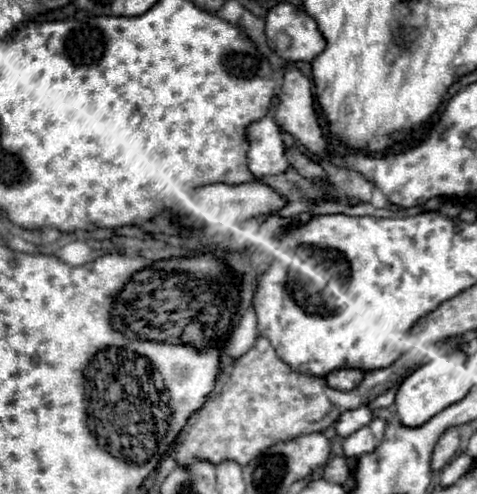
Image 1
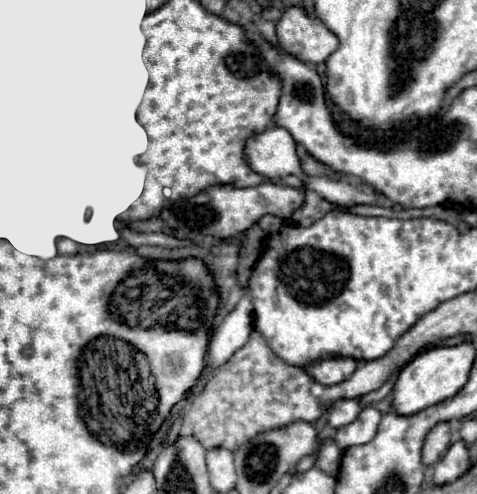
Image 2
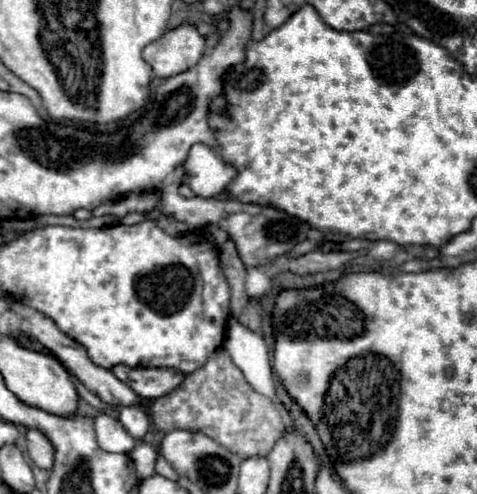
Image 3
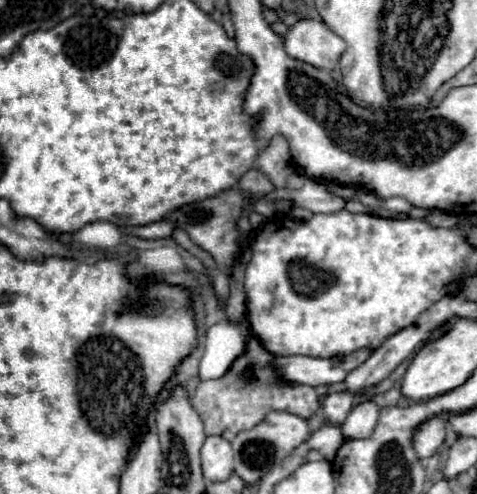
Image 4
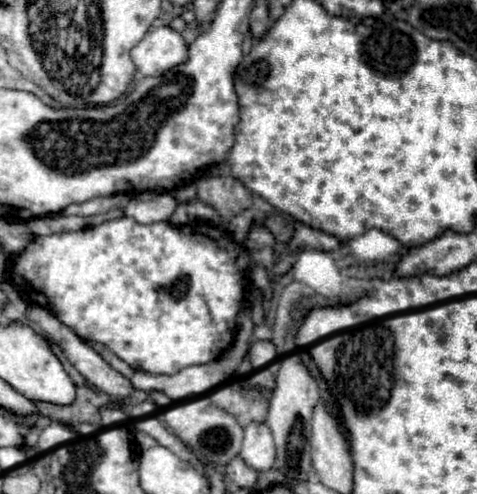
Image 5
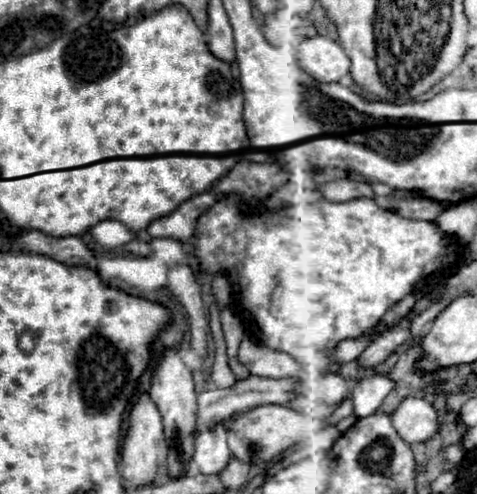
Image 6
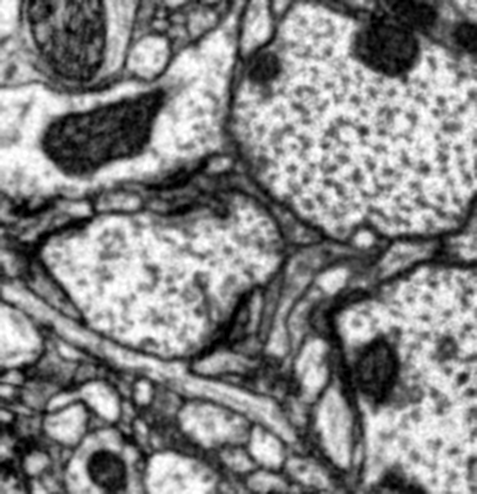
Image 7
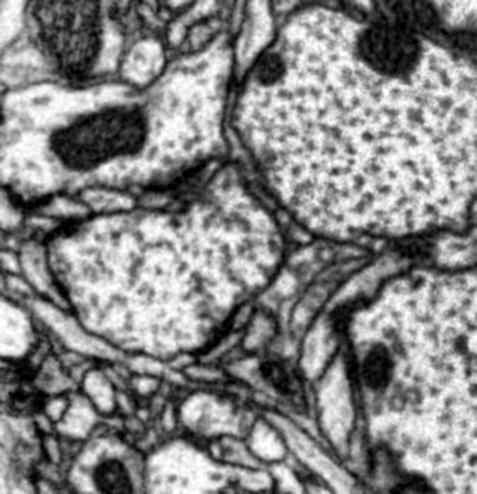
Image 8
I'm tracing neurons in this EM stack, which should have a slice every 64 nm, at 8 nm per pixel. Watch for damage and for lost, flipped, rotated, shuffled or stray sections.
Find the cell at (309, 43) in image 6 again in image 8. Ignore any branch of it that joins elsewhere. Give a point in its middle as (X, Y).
(145, 61)

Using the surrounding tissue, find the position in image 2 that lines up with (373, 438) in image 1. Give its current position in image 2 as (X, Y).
(366, 432)

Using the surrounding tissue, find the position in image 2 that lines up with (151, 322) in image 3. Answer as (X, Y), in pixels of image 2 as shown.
(325, 311)

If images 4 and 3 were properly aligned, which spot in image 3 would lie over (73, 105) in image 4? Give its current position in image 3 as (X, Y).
(409, 123)

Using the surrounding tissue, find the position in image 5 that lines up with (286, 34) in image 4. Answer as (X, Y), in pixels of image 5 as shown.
(192, 38)

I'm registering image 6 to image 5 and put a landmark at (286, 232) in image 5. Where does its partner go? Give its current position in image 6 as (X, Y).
(193, 217)

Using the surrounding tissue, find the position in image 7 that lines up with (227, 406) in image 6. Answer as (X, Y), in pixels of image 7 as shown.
(248, 406)

